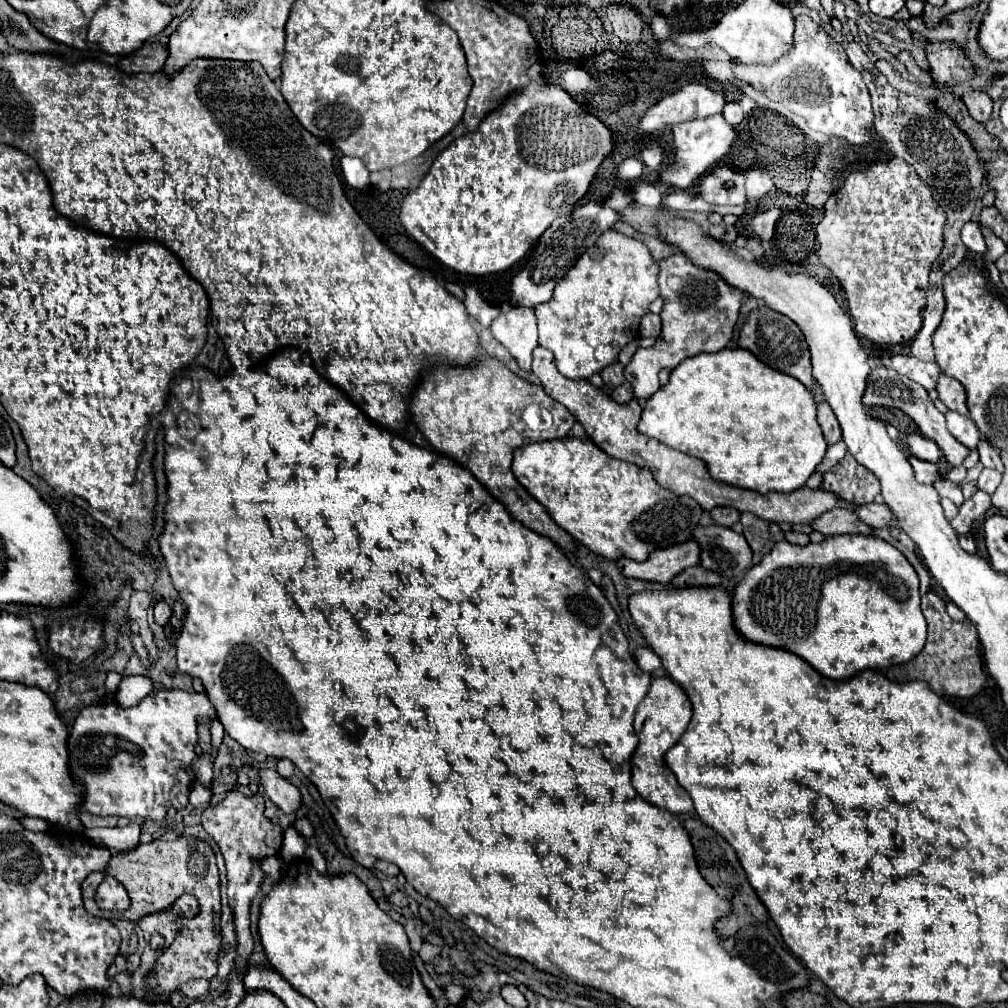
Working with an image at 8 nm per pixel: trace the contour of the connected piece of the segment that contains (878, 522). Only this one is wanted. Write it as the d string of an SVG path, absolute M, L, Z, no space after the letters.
M865 503L865 505L857 507L855 513L859 515L859 519L863 523L867 523L873 529L887 527L891 523L891 515L893 515L887 505L879 505L879 503Z

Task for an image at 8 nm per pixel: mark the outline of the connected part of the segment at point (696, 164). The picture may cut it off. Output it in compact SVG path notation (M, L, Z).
M711 115L705 119L693 119L693 121L673 125L675 161L661 169L661 175L659 175L661 187L687 189L695 179L699 179L713 163L717 163L729 151L733 141L735 141L735 131L723 119L723 115Z

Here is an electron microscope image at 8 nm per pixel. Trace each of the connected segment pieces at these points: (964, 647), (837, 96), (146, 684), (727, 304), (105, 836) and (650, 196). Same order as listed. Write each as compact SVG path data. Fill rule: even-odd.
M933 591L921 597L921 609L929 623L929 635L923 651L911 659L909 663L893 665L887 669L887 677L893 681L925 681L937 695L945 697L971 697L979 693L985 685L985 673L979 659L979 639L977 629L969 619L953 621L947 611L945 603Z
M801 13L795 17L793 47L777 63L763 67L733 63L733 73L739 81L749 83L769 99L775 99L793 113L801 115L813 131L821 131L829 137L843 137L855 145L869 143L869 139L865 139L865 127L871 127L873 111L867 85L861 73L849 63L843 45L839 45L835 37L821 29L809 15ZM853 117L853 127L843 125Z
M145 676L123 677L115 691L115 703L119 703L121 707L135 707L151 689L153 689L153 683Z
M681 253L661 259L659 269L659 287L665 301L661 311L661 337L651 349L637 349L625 367L625 379L631 383L637 399L647 399L659 389L657 373L663 367L675 369L683 359L697 353L721 351L731 339L743 299L741 291L729 287L717 273L689 263L689 259L685 259Z
M131 821L125 827L113 827L113 829L87 829L87 837L95 845L115 851L129 851L137 847L139 835L141 835L141 821Z
M637 183L635 187L633 187L633 199L637 201L637 203L641 203L641 205L647 205L647 207L657 207L659 203L661 203L661 191L655 187L655 185L651 185L651 183Z

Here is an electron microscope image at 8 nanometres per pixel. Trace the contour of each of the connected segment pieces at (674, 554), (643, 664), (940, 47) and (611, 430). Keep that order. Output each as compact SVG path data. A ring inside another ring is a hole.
M689 539L685 543L673 545L673 547L667 547L667 549L657 549L645 563L619 559L617 565L619 565L621 573L627 575L627 577L657 581L657 583L667 585L683 569L697 565L699 555L701 555L699 543L695 539Z
M641 647L641 649L635 653L635 659L637 659L639 667L641 667L643 671L647 671L647 673L653 673L655 669L661 667L661 661L659 661L659 657L655 655L655 651L653 651L651 647Z
M929 43L927 59L931 63L933 79L939 83L953 85L959 81L967 81L973 75L971 61L953 43Z
M537 347L533 351L533 373L539 377L543 389L555 401L565 405L569 409L569 413L583 425L587 437L599 449L603 449L607 455L611 455L615 459L633 463L637 467L647 467L661 487L665 487L665 489L669 489L677 495L693 497L705 511L711 511L713 507L719 507L719 505L727 505L727 507L735 507L741 513L743 511L755 513L757 517L767 519L771 523L775 523L775 521L777 523L809 523L811 519L815 519L817 515L821 515L821 513L825 513L833 507L855 509L855 505L841 503L835 495L829 495L827 491L821 491L821 489L813 491L809 487L801 487L793 493L771 491L771 493L761 495L761 493L755 493L755 491L747 491L747 489L739 489L739 487L733 487L733 485L719 483L719 481L711 479L707 467L699 459L689 457L685 453L679 453L679 451L659 443L657 439L651 439L651 437L641 435L637 431L637 421L641 419L641 405L637 403L637 399L631 399L629 403L621 405L621 403L615 403L609 393L597 389L595 385L591 385L585 379L573 381L569 377L563 377L555 367L553 355L545 347ZM785 519L795 519L795 521L785 521Z

